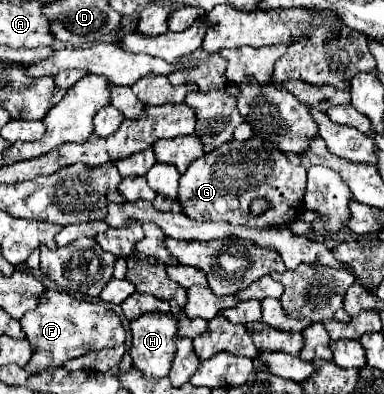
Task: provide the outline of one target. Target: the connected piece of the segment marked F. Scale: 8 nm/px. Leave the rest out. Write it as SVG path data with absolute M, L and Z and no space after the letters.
M46 291L34 311L28 311L22 319L22 331L32 345L32 359L24 367L26 373L40 373L50 367L62 367L66 361L100 351L106 347L122 345L126 339L120 317L106 303L90 303L70 297L62 291Z

